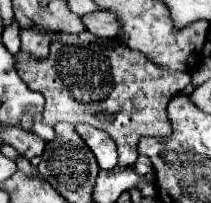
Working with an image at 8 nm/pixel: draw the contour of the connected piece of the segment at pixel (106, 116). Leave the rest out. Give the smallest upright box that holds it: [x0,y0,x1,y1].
[16,31,190,167]

